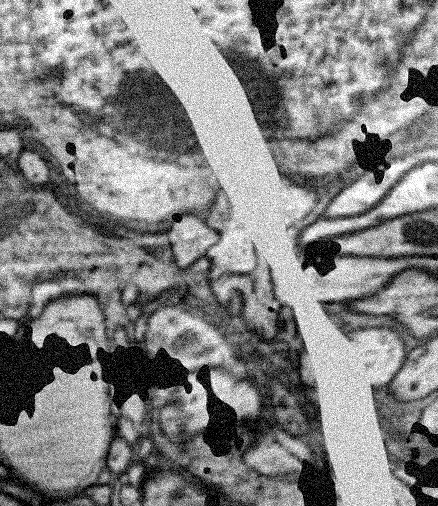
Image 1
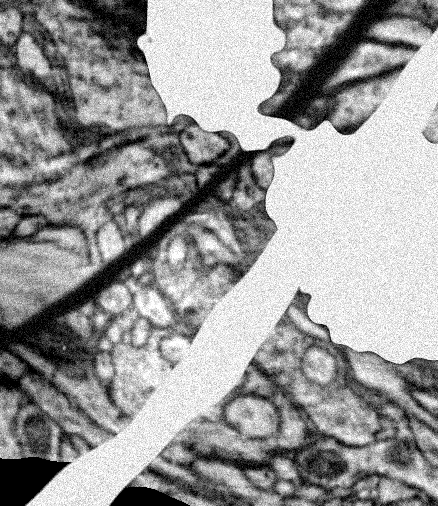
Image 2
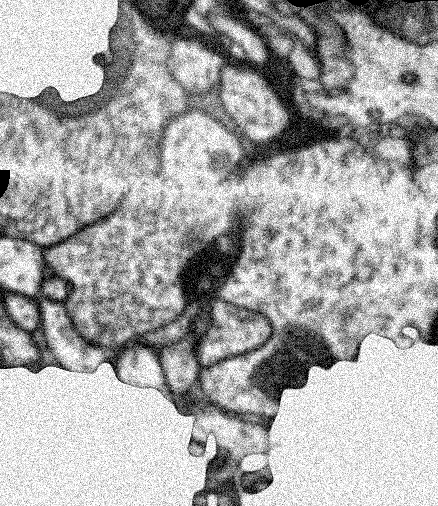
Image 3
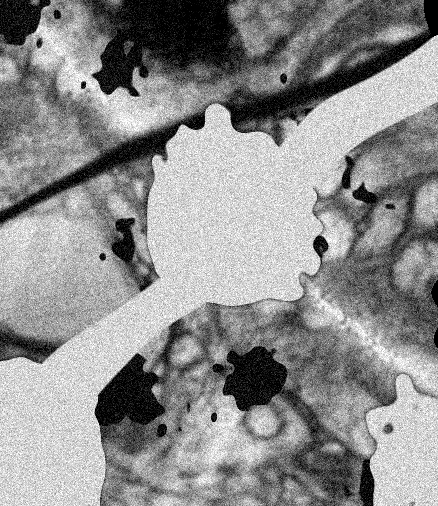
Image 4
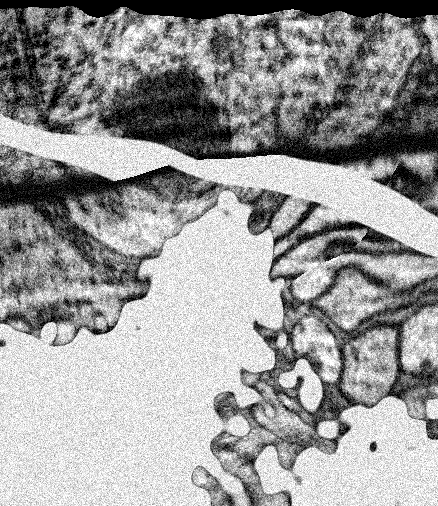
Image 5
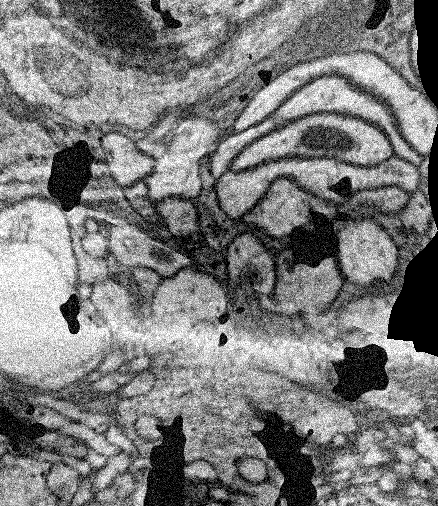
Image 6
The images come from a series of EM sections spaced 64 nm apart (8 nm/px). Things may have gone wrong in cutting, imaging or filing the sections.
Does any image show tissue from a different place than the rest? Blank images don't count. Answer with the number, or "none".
3

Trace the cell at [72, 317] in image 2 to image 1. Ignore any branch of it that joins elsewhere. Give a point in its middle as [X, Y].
[101, 494]

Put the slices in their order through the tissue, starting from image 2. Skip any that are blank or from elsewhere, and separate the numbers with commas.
2, 4, 1, 5, 6

